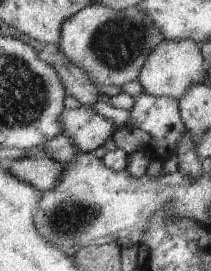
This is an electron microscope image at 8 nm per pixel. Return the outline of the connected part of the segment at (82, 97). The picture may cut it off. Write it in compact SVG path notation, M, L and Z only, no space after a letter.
M65 57L53 63L52 69L61 79L65 94L71 95L79 104L91 106L98 101L97 97L100 94L96 85L87 79L87 73L84 73L83 69L72 65Z

